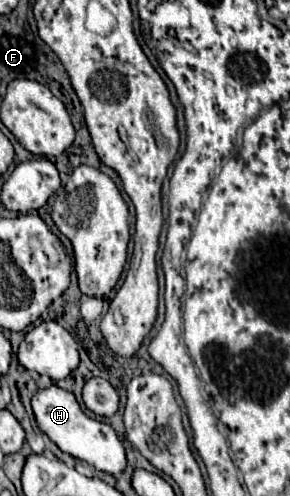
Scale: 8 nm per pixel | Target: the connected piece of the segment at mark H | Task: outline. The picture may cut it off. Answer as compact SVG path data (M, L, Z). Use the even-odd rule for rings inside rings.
M52 384L48 388L42 388L32 396L32 410L34 410L34 416L36 416L38 428L44 434L48 434L50 440L56 442L62 452L68 452L74 458L80 458L80 460L88 462L90 466L94 466L102 472L120 474L126 468L124 446L122 446L120 438L116 436L116 432L112 430L112 426L86 416L72 392L62 390L56 384Z

